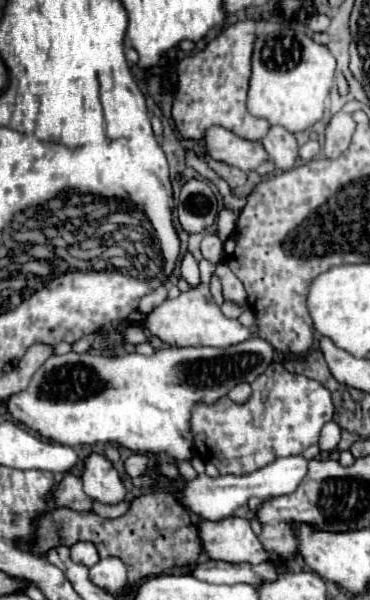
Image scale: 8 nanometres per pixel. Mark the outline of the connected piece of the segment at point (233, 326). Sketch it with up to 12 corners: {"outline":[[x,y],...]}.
{"outline":[[199,262],[200,284],[164,300],[144,320],[170,346],[228,348],[256,334],[226,318],[208,282],[217,264]]}

